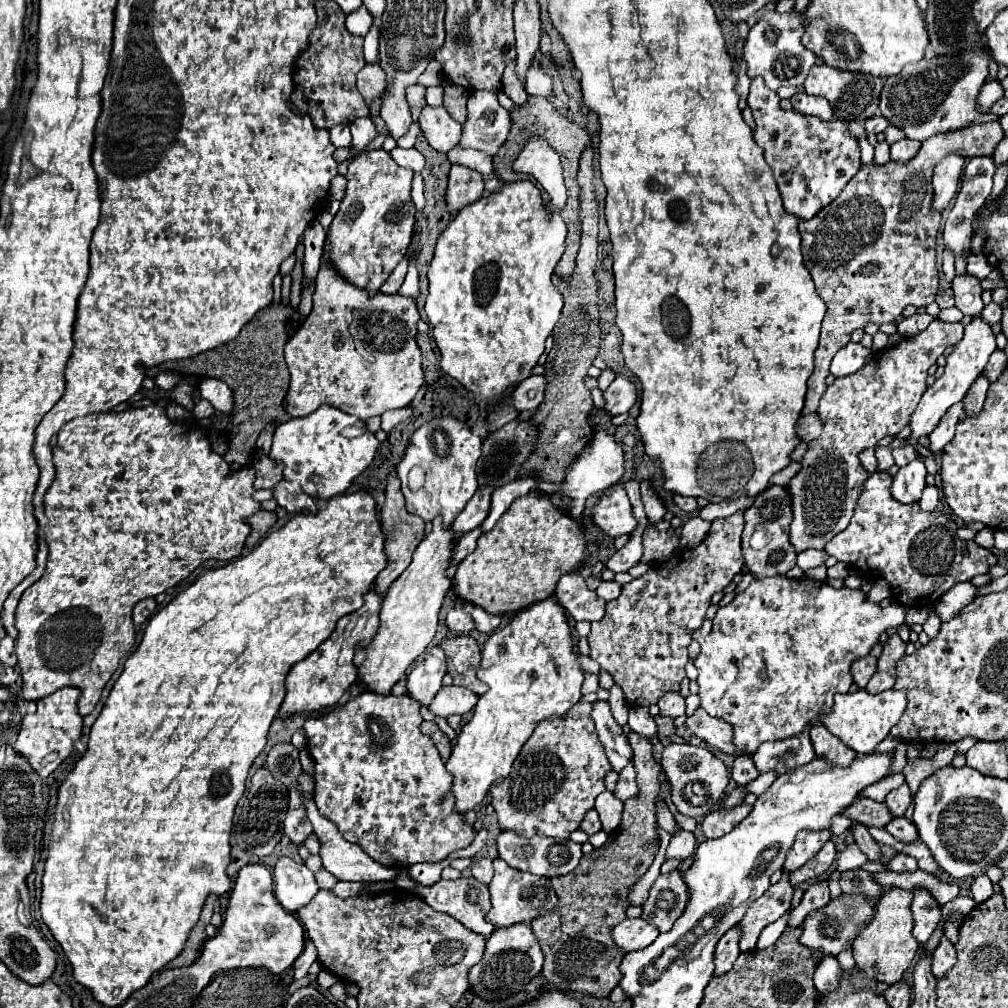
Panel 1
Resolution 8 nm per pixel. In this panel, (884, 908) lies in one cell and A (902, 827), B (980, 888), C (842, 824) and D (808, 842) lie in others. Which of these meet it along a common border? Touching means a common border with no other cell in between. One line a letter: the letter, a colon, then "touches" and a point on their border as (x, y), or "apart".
A: apart
B: apart
C: apart
D: apart

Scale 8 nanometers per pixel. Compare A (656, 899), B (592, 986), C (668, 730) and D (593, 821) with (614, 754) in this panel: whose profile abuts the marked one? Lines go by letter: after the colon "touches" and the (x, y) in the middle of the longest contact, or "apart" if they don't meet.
A: apart
B: touches (630, 746)
C: apart
D: apart

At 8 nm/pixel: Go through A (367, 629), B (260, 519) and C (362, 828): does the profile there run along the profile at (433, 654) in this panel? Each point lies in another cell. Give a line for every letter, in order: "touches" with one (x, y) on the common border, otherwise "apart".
A: apart
B: apart
C: touches (413, 698)

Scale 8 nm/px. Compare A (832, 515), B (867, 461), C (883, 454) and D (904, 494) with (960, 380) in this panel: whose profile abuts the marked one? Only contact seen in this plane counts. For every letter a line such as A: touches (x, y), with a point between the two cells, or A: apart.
A: touches (917, 406)
B: apart
C: touches (893, 456)
D: touches (909, 462)

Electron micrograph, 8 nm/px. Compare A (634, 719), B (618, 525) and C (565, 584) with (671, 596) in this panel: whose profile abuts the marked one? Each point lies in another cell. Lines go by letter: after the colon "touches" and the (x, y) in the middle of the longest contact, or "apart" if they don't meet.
A: touches (639, 706)
B: apart
C: touches (603, 615)

